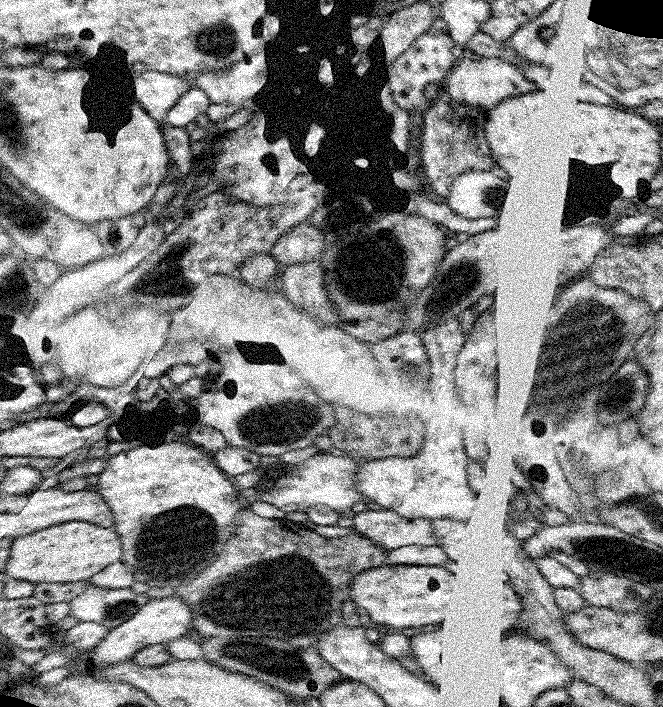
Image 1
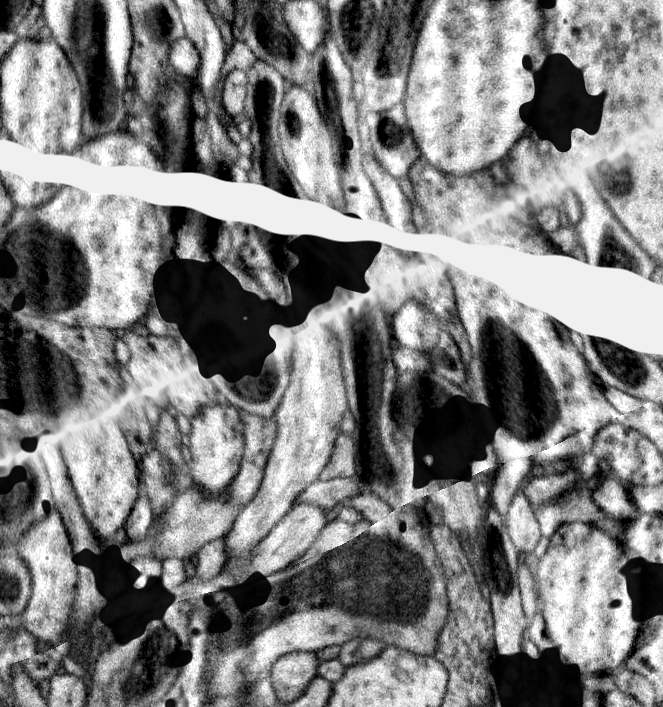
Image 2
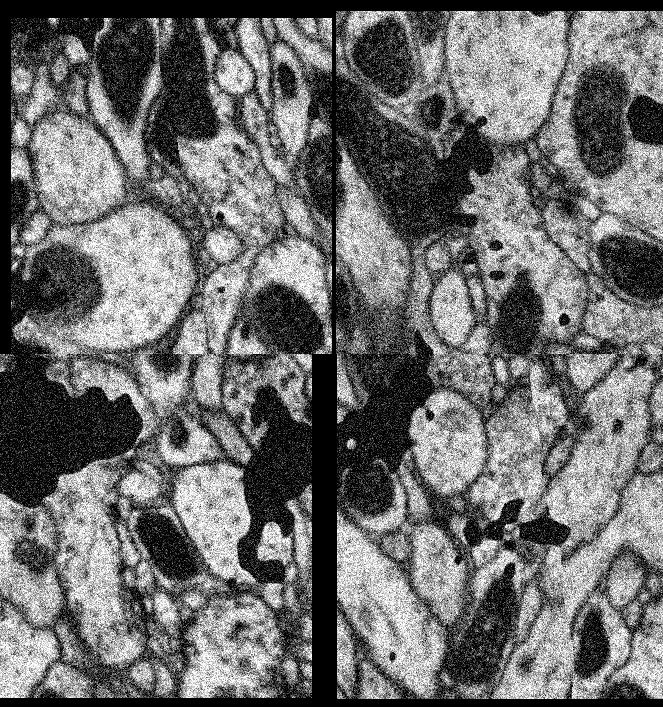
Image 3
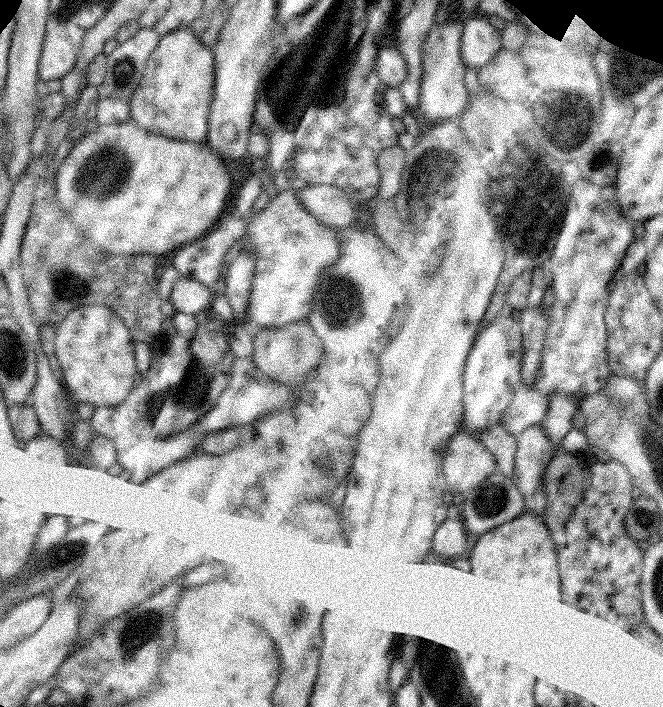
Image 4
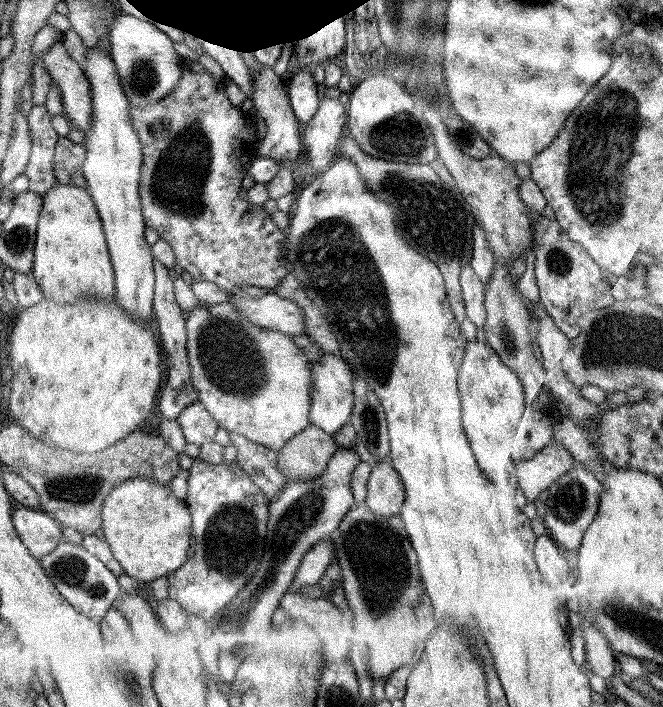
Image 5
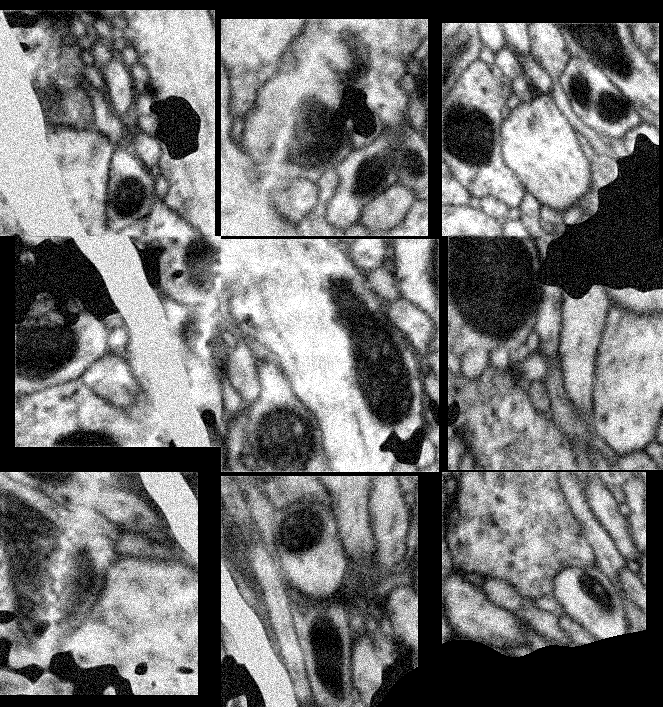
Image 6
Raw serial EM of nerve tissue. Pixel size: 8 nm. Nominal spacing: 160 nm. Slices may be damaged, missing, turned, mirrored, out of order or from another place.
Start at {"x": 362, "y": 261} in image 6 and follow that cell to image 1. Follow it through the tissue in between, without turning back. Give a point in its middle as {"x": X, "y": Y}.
{"x": 261, "y": 406}

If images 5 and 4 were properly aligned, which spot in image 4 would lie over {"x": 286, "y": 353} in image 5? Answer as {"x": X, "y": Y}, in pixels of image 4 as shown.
{"x": 342, "y": 248}

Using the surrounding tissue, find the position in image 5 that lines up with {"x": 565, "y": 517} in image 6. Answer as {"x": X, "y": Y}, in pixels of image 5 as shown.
{"x": 137, "y": 140}

